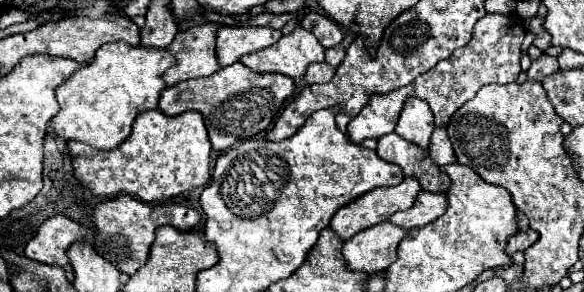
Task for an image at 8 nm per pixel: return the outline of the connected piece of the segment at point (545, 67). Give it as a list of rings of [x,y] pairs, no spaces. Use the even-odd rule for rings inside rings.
[[[542,53],[536,61],[532,61],[532,65],[530,65],[530,69],[528,69],[528,79],[542,81],[542,77],[552,75],[552,73],[556,73],[558,69],[560,69],[560,67],[558,67],[556,57],[550,57],[550,55]]]

